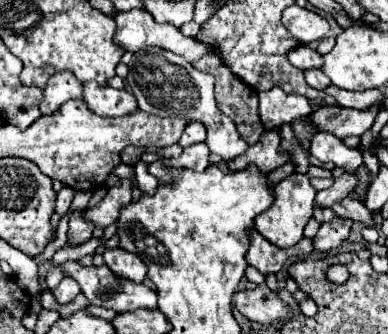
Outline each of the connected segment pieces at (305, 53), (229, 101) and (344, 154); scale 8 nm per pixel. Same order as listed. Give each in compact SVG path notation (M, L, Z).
M298 46L296 50L290 50L286 54L288 62L300 70L308 70L308 68L320 68L322 60L320 60L320 54L308 46Z
M204 56L194 62L194 68L208 72L216 78L216 104L218 108L234 120L240 136L248 144L256 144L262 136L264 126L258 118L258 94L248 84L240 82L228 66L224 66L216 56Z
M318 132L310 142L310 154L316 156L320 162L332 162L338 168L344 168L346 172L354 172L362 164L360 150L348 148L338 140L334 134Z

